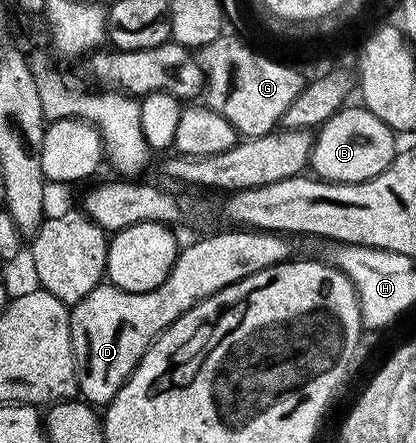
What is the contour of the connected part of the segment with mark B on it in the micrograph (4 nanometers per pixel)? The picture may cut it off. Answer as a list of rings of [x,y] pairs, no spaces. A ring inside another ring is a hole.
[[[345,105],[315,132],[311,170],[316,170],[313,172],[329,183],[370,181],[370,177],[378,177],[378,173],[382,173],[392,163],[398,153],[396,139],[397,132],[388,127],[386,121],[378,121],[378,117],[374,117],[367,107]]]

